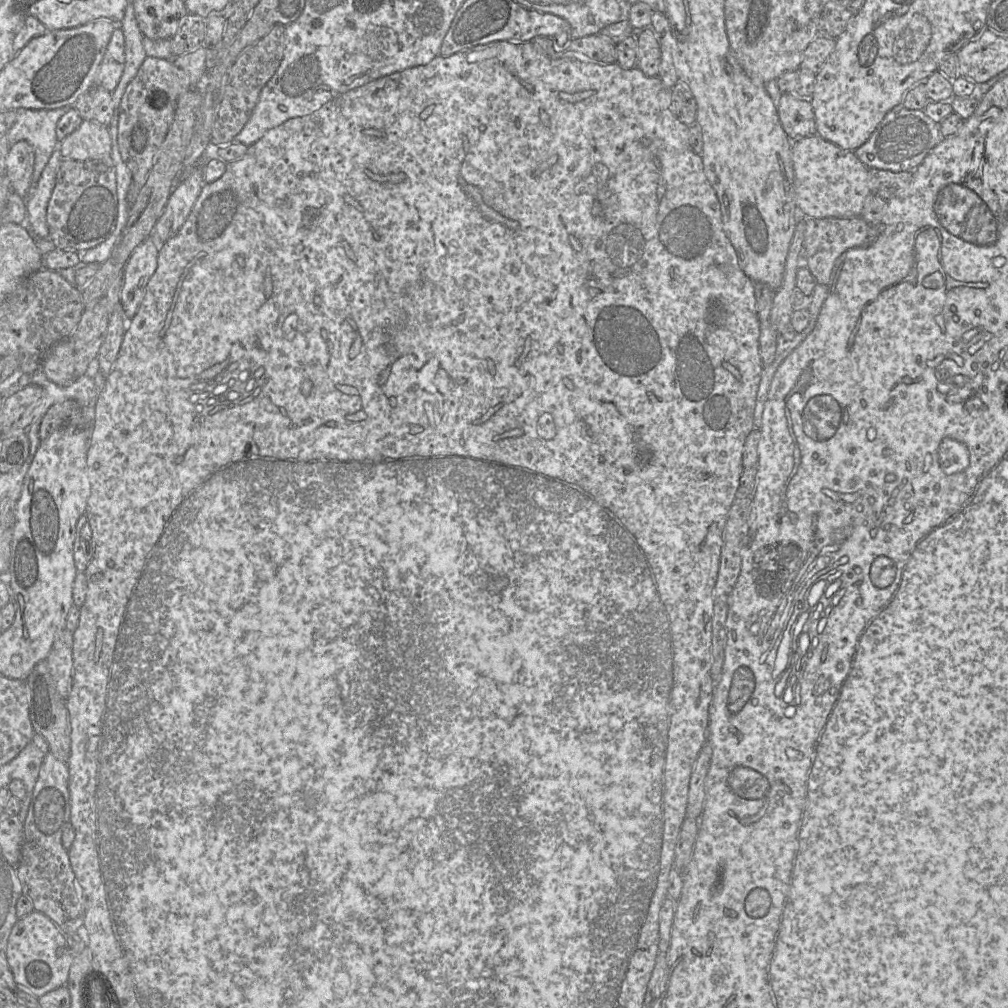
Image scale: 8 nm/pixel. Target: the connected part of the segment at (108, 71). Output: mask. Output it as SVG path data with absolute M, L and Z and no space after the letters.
M121 28L112 33L105 55L99 67L95 86L100 86L109 92L117 87L125 67L125 38Z

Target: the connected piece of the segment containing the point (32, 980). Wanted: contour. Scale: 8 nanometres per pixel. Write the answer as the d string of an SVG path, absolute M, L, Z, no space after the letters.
M33 910L17 920L9 935L5 953L17 986L35 997L40 998L67 984L74 957L68 948L65 934L43 913Z

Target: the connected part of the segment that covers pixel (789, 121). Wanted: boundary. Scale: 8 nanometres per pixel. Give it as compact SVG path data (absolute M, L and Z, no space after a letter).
M782 93L776 108L781 125L790 138L817 135L816 117L811 99Z

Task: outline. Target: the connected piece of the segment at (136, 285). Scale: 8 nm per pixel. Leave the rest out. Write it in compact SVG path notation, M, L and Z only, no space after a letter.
M148 237L135 248L124 266L121 303L129 321L136 315L145 297L158 266L158 257L159 248Z

